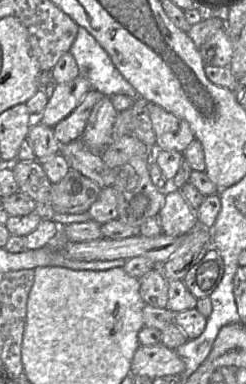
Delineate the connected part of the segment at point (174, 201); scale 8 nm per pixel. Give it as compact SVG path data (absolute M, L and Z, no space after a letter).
M179 190L165 196L165 204L158 214L162 233L168 236L185 236L198 226L195 211Z

